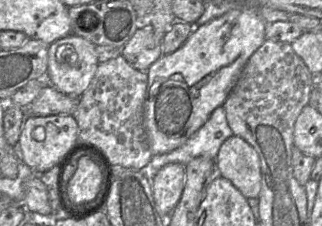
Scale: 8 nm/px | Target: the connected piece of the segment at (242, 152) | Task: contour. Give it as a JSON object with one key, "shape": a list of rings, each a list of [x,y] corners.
{"shape":[[[232,135],[226,139],[215,159],[216,173],[228,179],[245,198],[258,198],[261,189],[260,159],[255,149],[243,138]]]}

